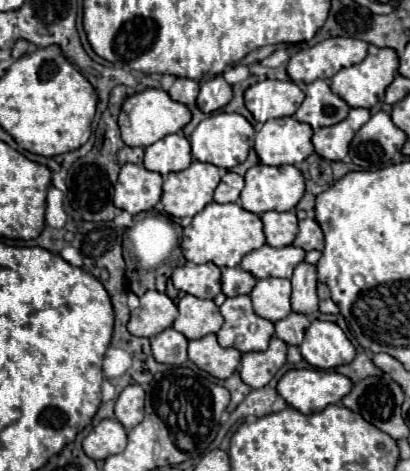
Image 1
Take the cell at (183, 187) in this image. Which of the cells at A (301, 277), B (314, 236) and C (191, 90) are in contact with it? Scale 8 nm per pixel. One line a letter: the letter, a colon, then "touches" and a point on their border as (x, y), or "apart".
A: apart
B: apart
C: apart

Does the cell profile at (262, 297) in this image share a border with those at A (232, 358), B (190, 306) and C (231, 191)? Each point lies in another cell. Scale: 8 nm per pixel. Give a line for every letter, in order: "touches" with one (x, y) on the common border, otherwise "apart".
A: apart
B: apart
C: apart

